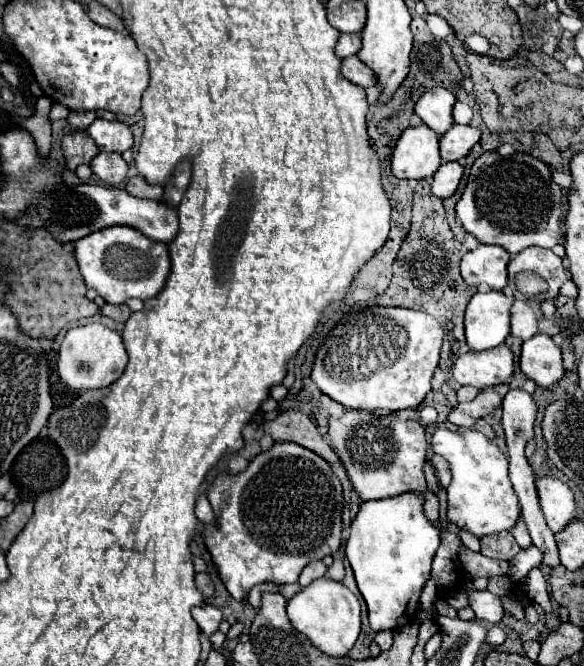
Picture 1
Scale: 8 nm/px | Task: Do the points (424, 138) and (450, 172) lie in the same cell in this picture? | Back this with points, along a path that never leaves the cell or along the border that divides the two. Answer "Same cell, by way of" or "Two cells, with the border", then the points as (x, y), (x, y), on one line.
Two cells, with the border (430, 181), (432, 180), (433, 175), (435, 175), (437, 169), (439, 169), (443, 161)

